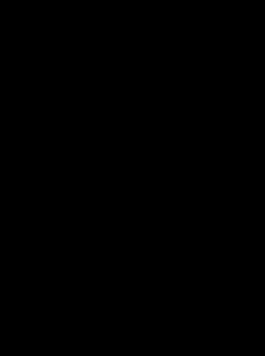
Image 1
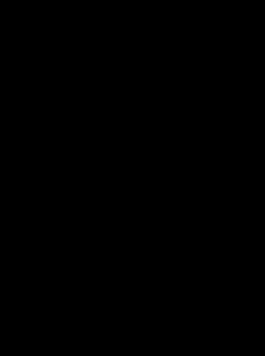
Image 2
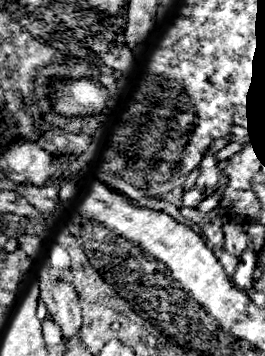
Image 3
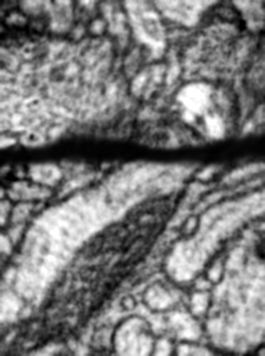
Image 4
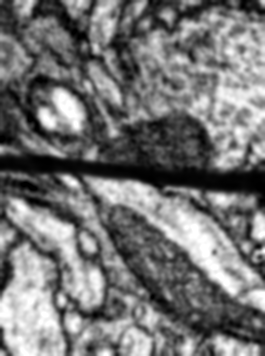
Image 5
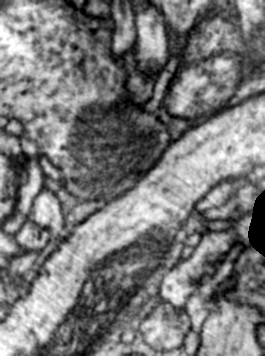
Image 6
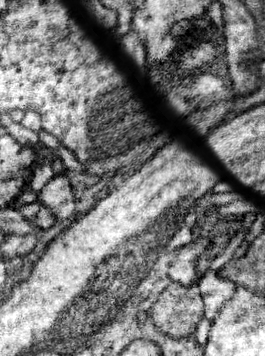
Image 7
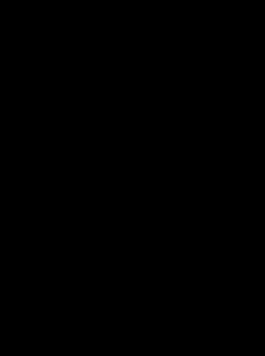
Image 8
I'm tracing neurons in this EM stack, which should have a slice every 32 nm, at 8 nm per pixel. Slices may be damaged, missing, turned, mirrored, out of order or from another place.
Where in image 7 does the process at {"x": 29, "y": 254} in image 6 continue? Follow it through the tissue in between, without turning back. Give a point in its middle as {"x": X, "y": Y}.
{"x": 11, "y": 247}

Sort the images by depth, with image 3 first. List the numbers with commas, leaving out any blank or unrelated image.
3, 5, 4, 6, 7

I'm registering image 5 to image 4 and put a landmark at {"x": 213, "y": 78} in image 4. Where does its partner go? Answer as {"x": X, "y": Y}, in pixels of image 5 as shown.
{"x": 52, "y": 75}

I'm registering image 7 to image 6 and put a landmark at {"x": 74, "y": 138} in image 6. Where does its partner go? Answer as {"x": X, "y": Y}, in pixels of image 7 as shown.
{"x": 86, "y": 122}

